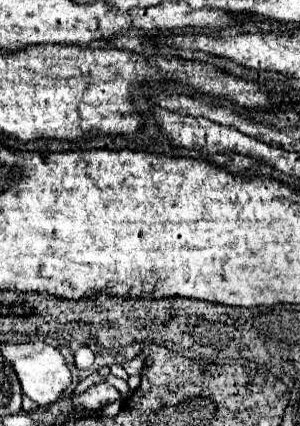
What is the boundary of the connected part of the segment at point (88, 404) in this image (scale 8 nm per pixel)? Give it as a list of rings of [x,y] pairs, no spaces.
[[[99,382],[99,384],[93,384],[91,388],[87,388],[83,394],[73,396],[73,406],[83,406],[83,408],[97,410],[97,408],[103,408],[103,406],[107,406],[111,402],[117,402],[117,400],[121,400],[119,390],[115,390],[107,382]]]

